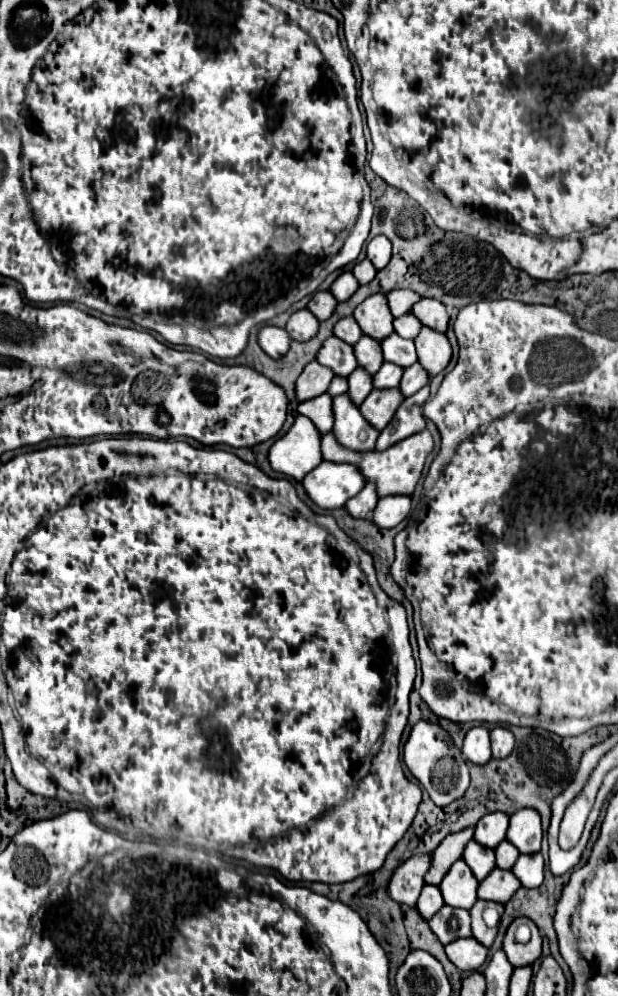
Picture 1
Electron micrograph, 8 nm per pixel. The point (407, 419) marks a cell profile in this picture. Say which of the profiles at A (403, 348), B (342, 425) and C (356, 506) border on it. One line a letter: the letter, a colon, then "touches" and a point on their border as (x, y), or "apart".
A: apart
B: touches (376, 439)
C: apart

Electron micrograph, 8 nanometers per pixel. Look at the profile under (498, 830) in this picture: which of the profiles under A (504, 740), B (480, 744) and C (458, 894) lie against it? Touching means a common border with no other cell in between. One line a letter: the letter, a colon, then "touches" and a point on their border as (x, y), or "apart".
A: apart
B: apart
C: apart

